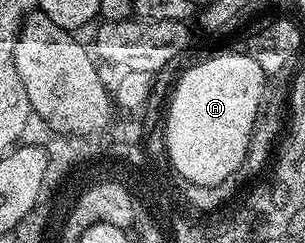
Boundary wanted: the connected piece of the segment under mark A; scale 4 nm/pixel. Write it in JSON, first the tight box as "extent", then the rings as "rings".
{"extent":[164,51,266,186],"rings":[[[231,51],[220,53],[217,57],[208,57],[205,61],[190,66],[188,70],[185,68],[179,74],[166,105],[168,118],[164,121],[164,145],[168,148],[167,160],[170,162],[171,172],[184,176],[190,183],[210,186],[239,174],[246,159],[265,84],[266,74],[253,58]]]}

